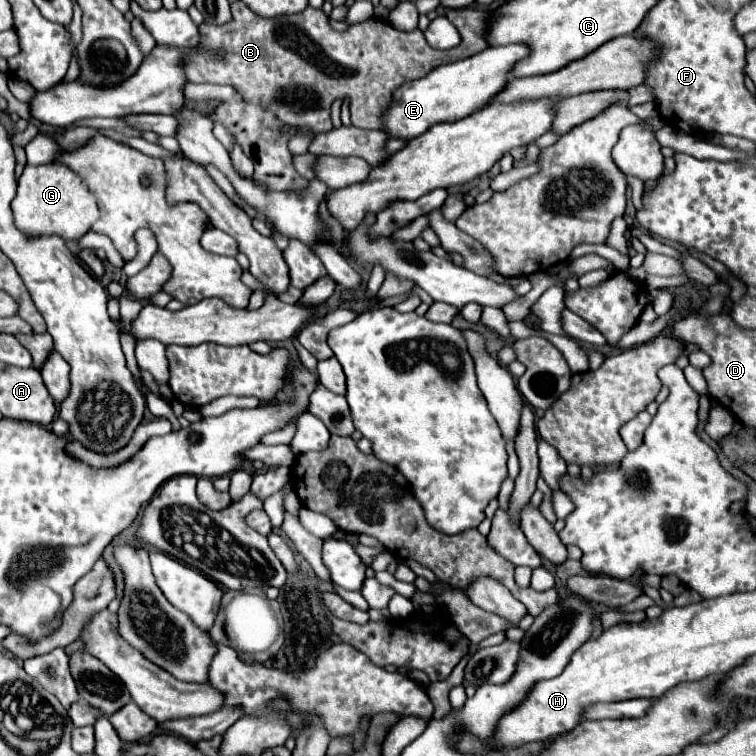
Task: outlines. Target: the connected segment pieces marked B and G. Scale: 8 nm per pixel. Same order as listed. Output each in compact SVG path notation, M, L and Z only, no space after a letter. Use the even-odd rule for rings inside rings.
M236 1L232 3L230 23L202 23L198 27L200 43L196 53L186 57L184 75L190 83L230 85L242 101L256 101L282 123L308 127L312 131L330 131L330 105L334 99L348 95L352 125L360 129L380 129L380 113L390 105L396 87L488 47L482 37L488 11L464 7L450 9L446 15L460 31L462 41L452 49L438 51L428 47L420 29L404 33L378 17L336 31L330 27L330 19L322 9L306 7L298 15L268 19ZM218 51L224 51L224 55L218 57Z
M54 161L46 165L26 165L18 179L18 193L12 201L16 227L30 237L36 235L60 235L66 241L80 239L92 223L98 219L98 207L92 191L84 187L80 175L76 175L64 163Z

